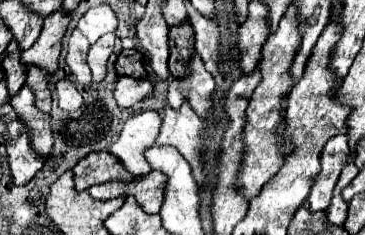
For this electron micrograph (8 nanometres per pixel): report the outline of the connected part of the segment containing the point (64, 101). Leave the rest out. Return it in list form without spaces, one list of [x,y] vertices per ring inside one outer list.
[[[61,79],[57,85],[57,95],[59,95],[59,107],[63,111],[75,111],[83,105],[83,97],[81,93],[75,89],[75,85],[69,79]]]

